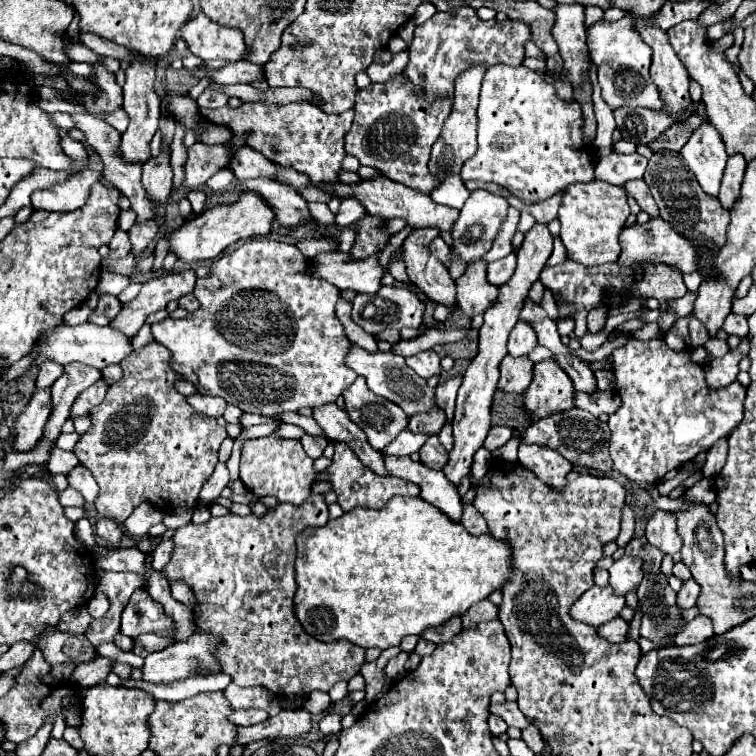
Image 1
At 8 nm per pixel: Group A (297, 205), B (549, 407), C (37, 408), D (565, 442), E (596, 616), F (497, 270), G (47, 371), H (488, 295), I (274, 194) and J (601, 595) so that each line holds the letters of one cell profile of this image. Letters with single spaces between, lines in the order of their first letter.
A I
B
C
D
E J
F
G
H

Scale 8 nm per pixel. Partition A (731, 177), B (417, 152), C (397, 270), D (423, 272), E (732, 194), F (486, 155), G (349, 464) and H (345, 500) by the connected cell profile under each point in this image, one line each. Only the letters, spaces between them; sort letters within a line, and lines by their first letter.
A E
B
C
D
F
G H

